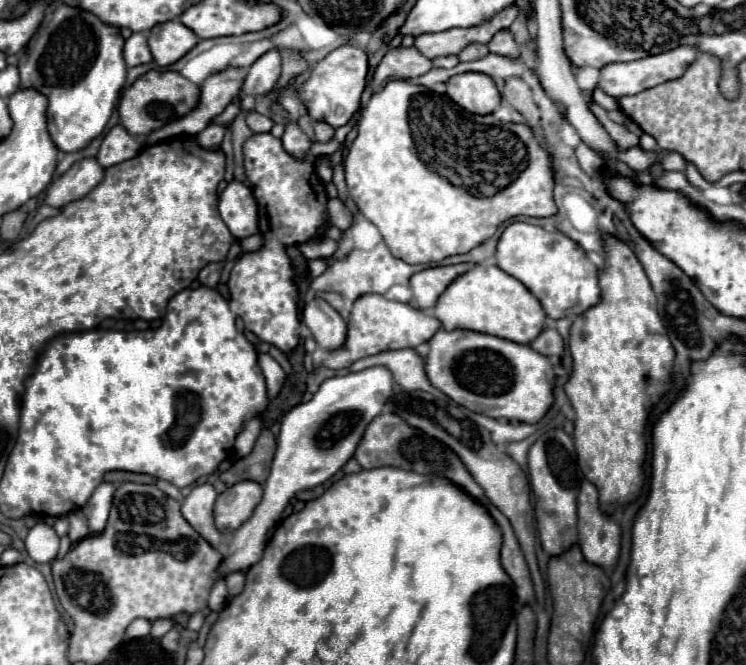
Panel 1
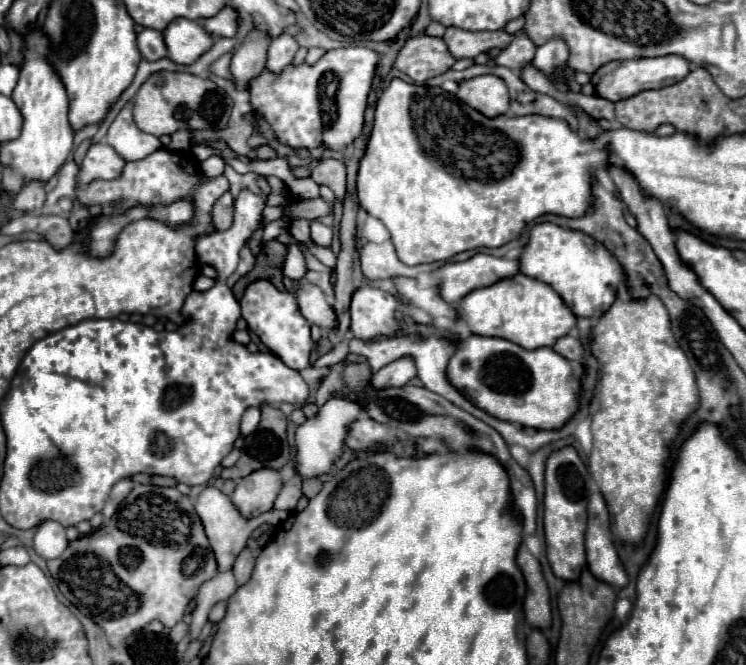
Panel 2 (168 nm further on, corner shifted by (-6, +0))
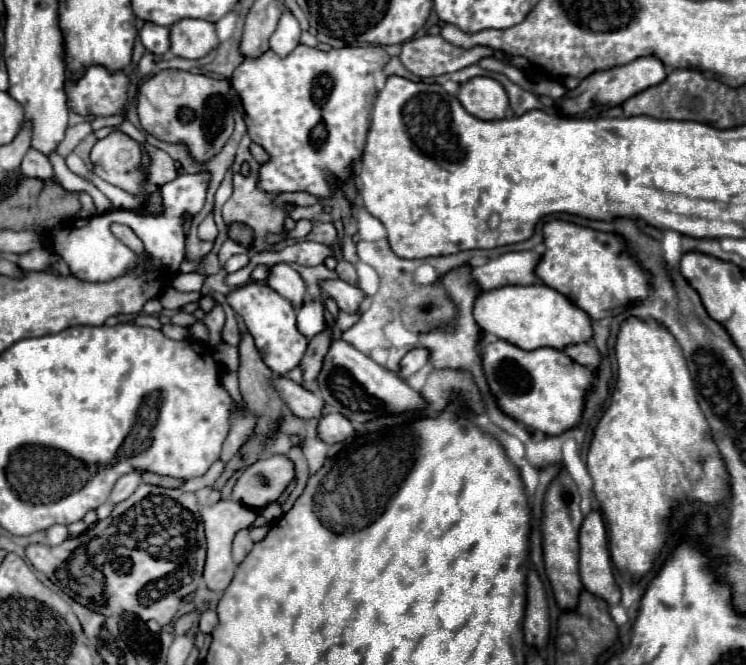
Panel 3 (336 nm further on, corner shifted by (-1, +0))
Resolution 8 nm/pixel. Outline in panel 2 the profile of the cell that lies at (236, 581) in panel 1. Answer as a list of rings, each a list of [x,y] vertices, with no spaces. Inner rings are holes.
[[[247,546],[247,548],[239,554],[239,558],[237,558],[235,566],[233,566],[233,574],[235,574],[235,580],[237,580],[239,586],[243,586],[243,584],[251,578],[253,564],[255,564],[255,554],[253,554],[253,550]]]

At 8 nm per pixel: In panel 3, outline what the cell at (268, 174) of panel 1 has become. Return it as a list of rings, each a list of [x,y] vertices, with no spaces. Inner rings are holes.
[[[250,282],[242,288],[236,288],[236,292],[226,294],[226,302],[232,306],[236,314],[242,316],[248,332],[256,342],[256,348],[262,354],[262,360],[274,374],[286,374],[300,364],[308,346],[308,338],[298,332],[296,308],[290,306],[288,300],[284,300],[278,292],[264,284]]]

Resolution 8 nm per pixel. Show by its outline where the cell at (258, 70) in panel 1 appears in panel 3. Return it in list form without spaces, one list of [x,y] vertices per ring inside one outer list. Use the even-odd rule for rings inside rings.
[[[282,14],[276,32],[270,36],[270,50],[280,58],[288,56],[300,44],[300,24],[292,14]]]

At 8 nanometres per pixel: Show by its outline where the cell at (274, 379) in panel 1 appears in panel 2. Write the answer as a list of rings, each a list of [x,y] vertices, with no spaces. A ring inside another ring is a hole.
[[[247,408],[245,414],[243,414],[243,418],[241,418],[241,434],[243,434],[243,436],[251,434],[251,432],[257,428],[259,418],[261,418],[259,408]]]

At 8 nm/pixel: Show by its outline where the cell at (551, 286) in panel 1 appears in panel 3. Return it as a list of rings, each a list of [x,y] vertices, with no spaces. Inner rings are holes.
[[[550,220],[542,228],[546,252],[536,266],[536,278],[564,294],[572,304],[582,308],[592,320],[614,316],[616,308],[642,302],[650,286],[646,272],[628,256],[626,244],[616,234],[596,232],[564,220]]]

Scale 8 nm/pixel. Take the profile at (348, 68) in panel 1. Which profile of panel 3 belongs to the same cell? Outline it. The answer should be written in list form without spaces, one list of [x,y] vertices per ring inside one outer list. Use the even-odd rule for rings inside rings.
[[[300,44],[286,58],[268,50],[262,58],[246,58],[236,68],[230,82],[240,96],[248,134],[270,154],[270,162],[260,168],[262,190],[306,190],[326,198],[350,176],[350,162],[362,156],[366,144],[374,100],[372,70],[382,70],[388,58],[380,46],[320,52]]]

